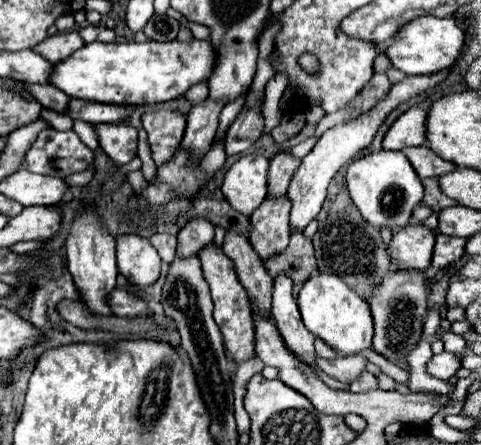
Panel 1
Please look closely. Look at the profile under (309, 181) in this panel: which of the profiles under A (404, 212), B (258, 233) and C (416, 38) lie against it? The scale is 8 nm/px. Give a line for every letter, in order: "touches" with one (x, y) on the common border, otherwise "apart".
A: touches (354, 158)
B: touches (289, 213)
C: touches (429, 74)

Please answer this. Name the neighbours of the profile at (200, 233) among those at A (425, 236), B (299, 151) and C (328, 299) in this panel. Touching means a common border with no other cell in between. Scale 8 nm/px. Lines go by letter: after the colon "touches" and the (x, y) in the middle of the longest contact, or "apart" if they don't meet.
A: apart
B: apart
C: apart

